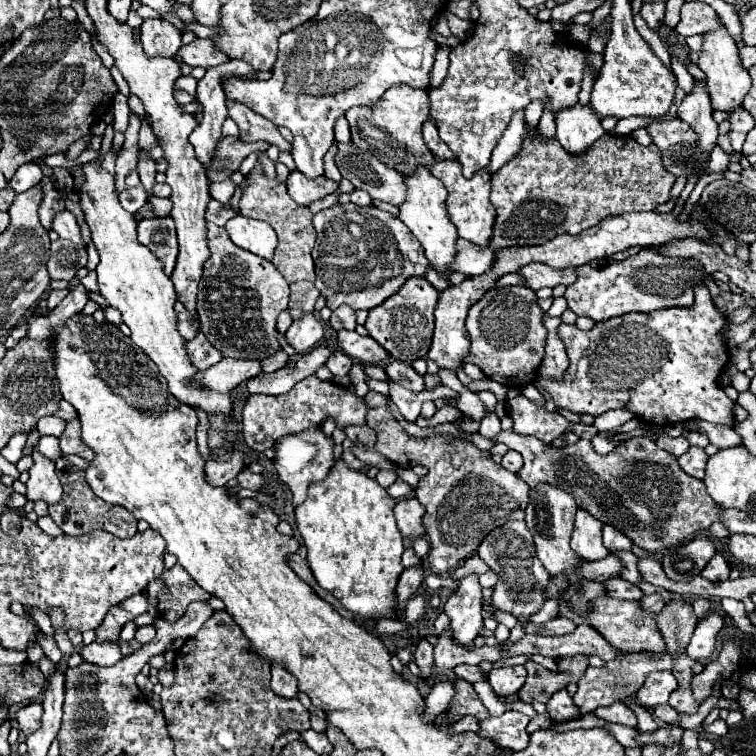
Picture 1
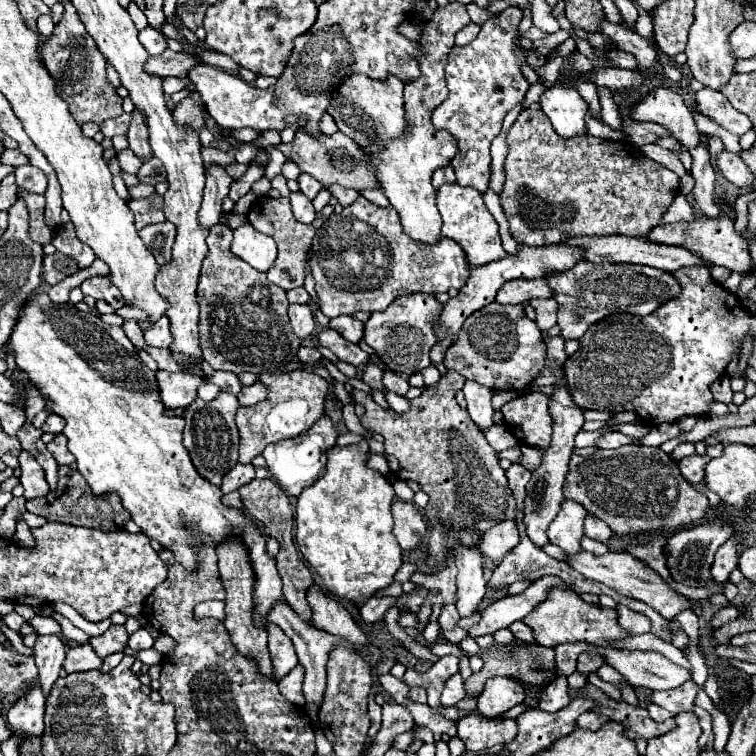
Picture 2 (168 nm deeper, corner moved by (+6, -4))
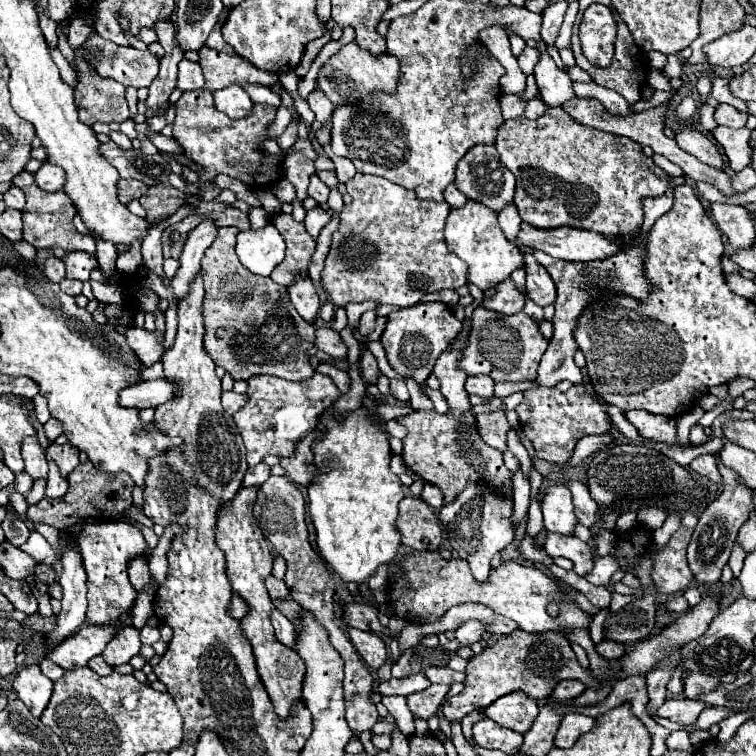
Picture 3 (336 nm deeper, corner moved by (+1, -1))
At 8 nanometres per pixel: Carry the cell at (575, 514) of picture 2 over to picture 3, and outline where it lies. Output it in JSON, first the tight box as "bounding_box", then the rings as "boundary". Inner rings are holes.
{"bounding_box":[541,484,577,536],"boundary":[[[565,484],[549,486],[541,498],[541,510],[545,518],[545,528],[557,534],[573,536],[573,528],[577,524],[573,502],[569,496],[569,488]]]}

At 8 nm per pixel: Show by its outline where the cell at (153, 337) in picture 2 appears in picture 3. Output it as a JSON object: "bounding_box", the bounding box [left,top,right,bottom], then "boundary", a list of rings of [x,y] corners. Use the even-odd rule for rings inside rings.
{"bounding_box":[121,328,163,368],"boundary":[[[125,328],[121,334],[127,338],[127,344],[135,352],[141,368],[149,368],[149,364],[161,358],[163,342],[157,342],[155,332],[147,332],[143,328]]]}

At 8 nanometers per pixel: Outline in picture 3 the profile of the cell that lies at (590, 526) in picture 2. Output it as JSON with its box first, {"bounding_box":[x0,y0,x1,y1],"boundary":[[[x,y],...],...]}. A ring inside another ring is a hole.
{"bounding_box":[567,480,599,528],"boundary":[[[573,480],[567,484],[571,494],[573,494],[573,506],[575,506],[575,514],[577,514],[577,520],[587,526],[587,528],[593,528],[595,522],[597,522],[597,512],[599,512],[599,506],[597,502],[591,498],[591,492],[589,488],[579,482],[579,480]]]}

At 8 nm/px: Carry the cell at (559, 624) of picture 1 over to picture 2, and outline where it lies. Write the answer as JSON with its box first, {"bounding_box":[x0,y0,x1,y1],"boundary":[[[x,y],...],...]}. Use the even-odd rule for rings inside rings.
{"bounding_box":[510,621,536,643],"boundary":[[[516,621],[510,629],[512,629],[512,633],[514,633],[520,641],[524,641],[524,643],[532,643],[532,641],[536,641],[534,631],[532,631],[526,623],[522,623],[522,621]]]}

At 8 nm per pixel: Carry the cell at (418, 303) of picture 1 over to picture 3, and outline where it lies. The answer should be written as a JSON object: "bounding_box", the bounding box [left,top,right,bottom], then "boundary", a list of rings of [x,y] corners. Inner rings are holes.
{"bounding_box":[381,302,461,384],"boundary":[[[427,302],[427,304],[417,304],[411,308],[403,308],[399,312],[389,314],[387,328],[381,336],[381,344],[387,352],[387,360],[391,368],[405,376],[413,378],[417,384],[425,384],[429,378],[435,360],[439,354],[449,346],[449,342],[459,334],[461,322],[455,318],[453,308],[443,304],[443,302]]]}

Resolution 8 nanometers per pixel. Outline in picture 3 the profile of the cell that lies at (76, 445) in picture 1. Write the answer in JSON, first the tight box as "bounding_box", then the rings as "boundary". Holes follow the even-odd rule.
{"bounding_box":[45,442,79,478],"boundary":[[[51,442],[47,446],[45,454],[47,454],[47,460],[51,460],[51,462],[57,464],[57,468],[59,468],[59,472],[61,472],[63,478],[67,478],[69,472],[79,464],[79,450],[73,448],[71,444],[63,444],[61,446],[57,442]]]}

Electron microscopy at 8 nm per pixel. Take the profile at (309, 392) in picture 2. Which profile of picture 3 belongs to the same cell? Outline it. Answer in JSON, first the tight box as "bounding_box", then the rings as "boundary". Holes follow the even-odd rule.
{"bounding_box":[233,372,341,466],"boundary":[[[319,372],[303,382],[277,380],[275,376],[253,376],[253,380],[247,384],[247,402],[239,412],[233,414],[233,420],[245,442],[249,466],[263,462],[263,458],[269,454],[291,458],[297,442],[317,428],[319,414],[341,396],[333,380]]]}

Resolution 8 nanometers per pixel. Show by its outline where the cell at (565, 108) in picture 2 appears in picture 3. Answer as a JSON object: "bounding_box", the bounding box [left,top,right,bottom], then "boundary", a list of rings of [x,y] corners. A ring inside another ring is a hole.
{"bounding_box":[535,40,575,106],"boundary":[[[541,40],[537,44],[539,62],[535,64],[535,80],[541,92],[541,98],[549,106],[561,106],[565,100],[575,98],[571,88],[571,78],[555,64],[555,60],[547,52],[547,44]]]}

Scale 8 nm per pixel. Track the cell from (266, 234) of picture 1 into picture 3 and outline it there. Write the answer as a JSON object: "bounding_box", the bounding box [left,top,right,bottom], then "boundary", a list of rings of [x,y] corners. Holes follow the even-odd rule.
{"bounding_box":[237,224,285,276],"boundary":[[[273,224],[261,230],[245,230],[237,234],[237,256],[253,274],[269,276],[285,258],[285,242]]]}

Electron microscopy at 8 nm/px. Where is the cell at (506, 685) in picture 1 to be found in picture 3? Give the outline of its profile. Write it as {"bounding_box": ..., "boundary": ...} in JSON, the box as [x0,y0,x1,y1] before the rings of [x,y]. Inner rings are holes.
{"bounding_box":[485,692,539,734],"boundary":[[[521,692],[503,696],[495,700],[489,708],[485,708],[487,718],[497,722],[499,726],[505,726],[521,734],[525,734],[531,728],[537,714],[539,714],[537,702],[527,700],[527,696],[521,696]]]}

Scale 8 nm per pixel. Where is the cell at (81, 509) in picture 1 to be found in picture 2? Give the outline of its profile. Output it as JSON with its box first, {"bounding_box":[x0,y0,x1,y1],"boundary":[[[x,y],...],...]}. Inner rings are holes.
{"bounding_box":[26,465,130,531],"boundary":[[[68,465],[58,467],[58,485],[54,491],[50,491],[46,497],[40,499],[30,499],[26,501],[26,509],[30,513],[36,513],[48,521],[54,523],[66,523],[66,525],[76,525],[76,527],[86,527],[86,529],[98,529],[98,531],[118,531],[124,527],[124,523],[130,519],[130,515],[124,511],[120,499],[116,495],[100,495],[96,499],[92,491],[88,491],[88,483],[84,483],[84,477]]]}

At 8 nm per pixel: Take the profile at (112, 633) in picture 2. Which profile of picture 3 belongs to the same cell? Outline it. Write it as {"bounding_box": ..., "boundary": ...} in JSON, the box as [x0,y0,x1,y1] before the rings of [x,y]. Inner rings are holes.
{"bounding_box":[103,626,141,666],"boundary":[[[127,626],[119,630],[117,636],[107,644],[107,648],[103,650],[103,658],[111,666],[127,664],[135,654],[139,654],[139,648],[141,648],[139,632],[133,626]]]}

